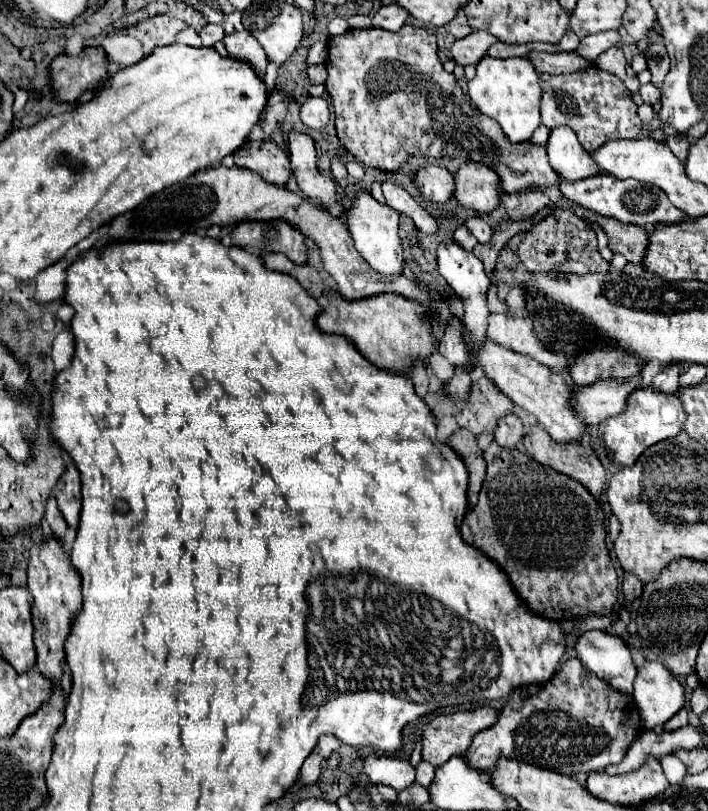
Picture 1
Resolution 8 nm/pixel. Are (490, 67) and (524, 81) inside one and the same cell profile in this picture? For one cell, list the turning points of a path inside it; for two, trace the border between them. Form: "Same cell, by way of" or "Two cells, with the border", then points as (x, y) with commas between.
Same cell, by way of (507, 78)

